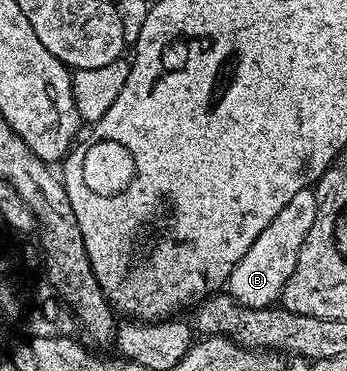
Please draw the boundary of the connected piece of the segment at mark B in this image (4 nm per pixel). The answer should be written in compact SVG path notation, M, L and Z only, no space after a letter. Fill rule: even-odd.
M314 188L297 191L297 195L277 211L277 219L273 219L257 239L253 239L253 247L245 251L241 263L237 263L231 272L226 284L230 297L250 309L272 308L282 298L285 283L289 283L289 275L293 275L293 267L297 267L297 255L301 255L313 219L317 219Z

